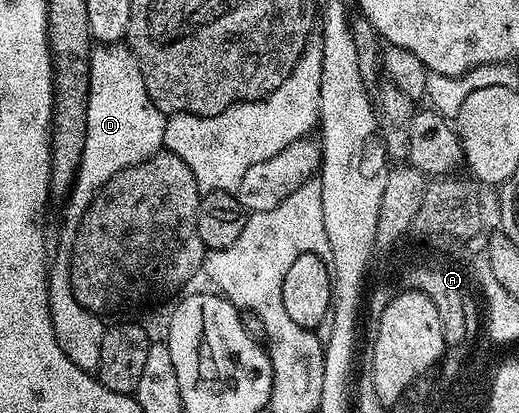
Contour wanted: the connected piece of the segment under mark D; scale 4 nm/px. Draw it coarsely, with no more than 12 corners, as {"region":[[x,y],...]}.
{"region":[[125,43],[91,47],[84,150],[46,278],[52,330],[98,371],[104,323],[72,294],[70,249],[115,174],[166,121]]}

